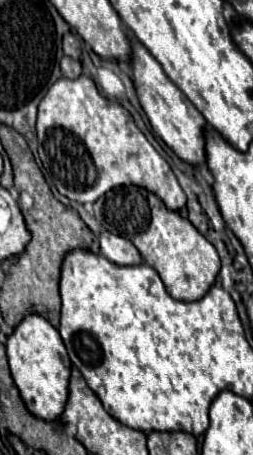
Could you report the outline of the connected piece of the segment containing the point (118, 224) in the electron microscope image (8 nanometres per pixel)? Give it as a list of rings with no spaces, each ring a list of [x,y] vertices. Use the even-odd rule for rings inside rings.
[[[119,186],[95,202],[95,220],[113,234],[131,240],[143,260],[157,270],[167,292],[183,302],[201,300],[215,282],[221,260],[215,246],[179,212],[169,210],[159,196],[139,186]]]

